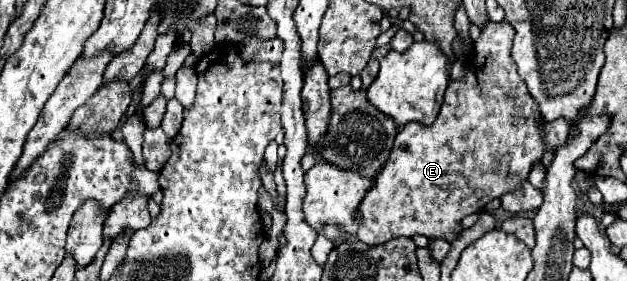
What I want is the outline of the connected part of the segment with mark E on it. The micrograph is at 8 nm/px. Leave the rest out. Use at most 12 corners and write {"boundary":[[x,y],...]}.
{"boundary":[[508,21],[432,127],[398,131],[356,209],[374,247],[454,241],[570,131],[544,123]]}

